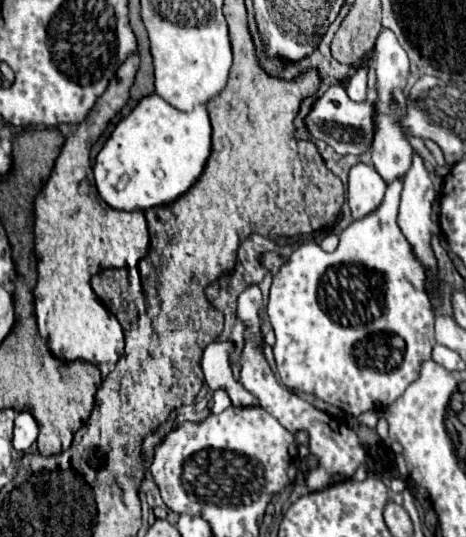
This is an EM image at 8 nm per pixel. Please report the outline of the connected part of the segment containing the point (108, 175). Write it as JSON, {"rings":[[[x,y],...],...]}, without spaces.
{"rings":[[[158,94],[144,96],[134,110],[122,118],[94,162],[94,180],[100,198],[116,210],[146,210],[152,206],[168,204],[182,196],[200,176],[210,154],[210,120],[206,106],[196,106],[192,112],[182,112],[170,106]]]}

